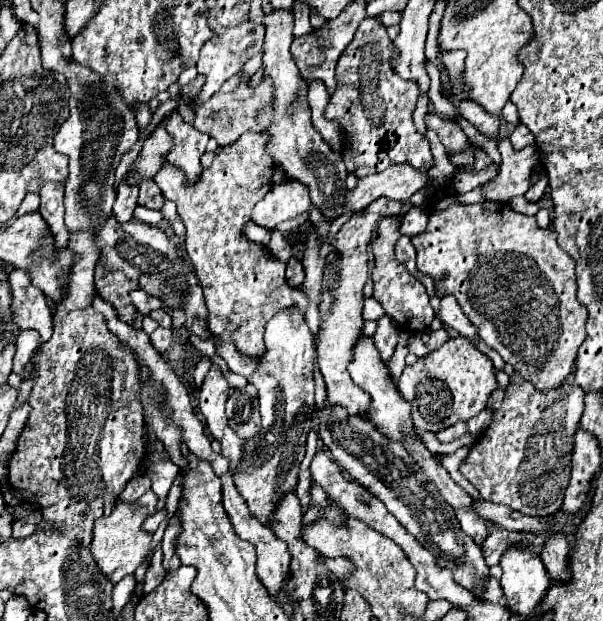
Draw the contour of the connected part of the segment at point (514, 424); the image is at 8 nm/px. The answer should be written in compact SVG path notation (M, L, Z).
M520 375L510 379L506 389L504 403L498 411L494 411L492 423L486 433L478 439L478 443L470 449L466 459L460 463L460 473L478 489L478 493L502 505L508 505L524 515L546 517L560 509L564 499L564 489L568 487L568 465L572 453L572 433L576 433L580 415L584 411L584 389L578 385L563 384L557 390L536 391L534 386L524 381Z

